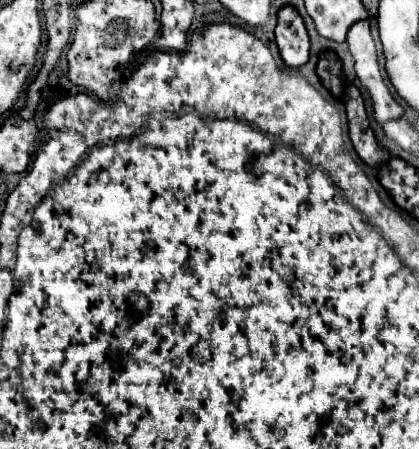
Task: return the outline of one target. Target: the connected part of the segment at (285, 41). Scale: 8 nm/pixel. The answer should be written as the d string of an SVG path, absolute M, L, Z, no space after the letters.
M282 6L278 10L278 26L276 26L276 42L284 62L292 68L298 68L308 62L310 42L302 16L292 6Z

